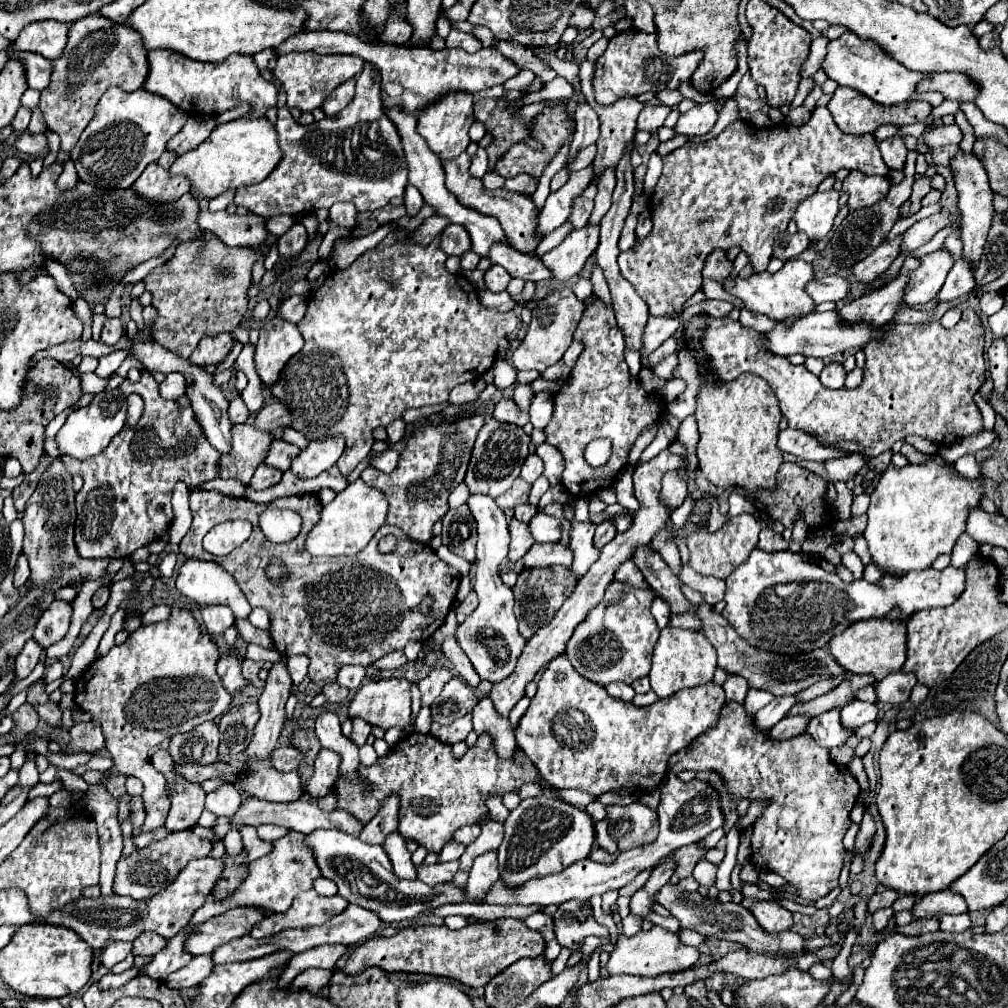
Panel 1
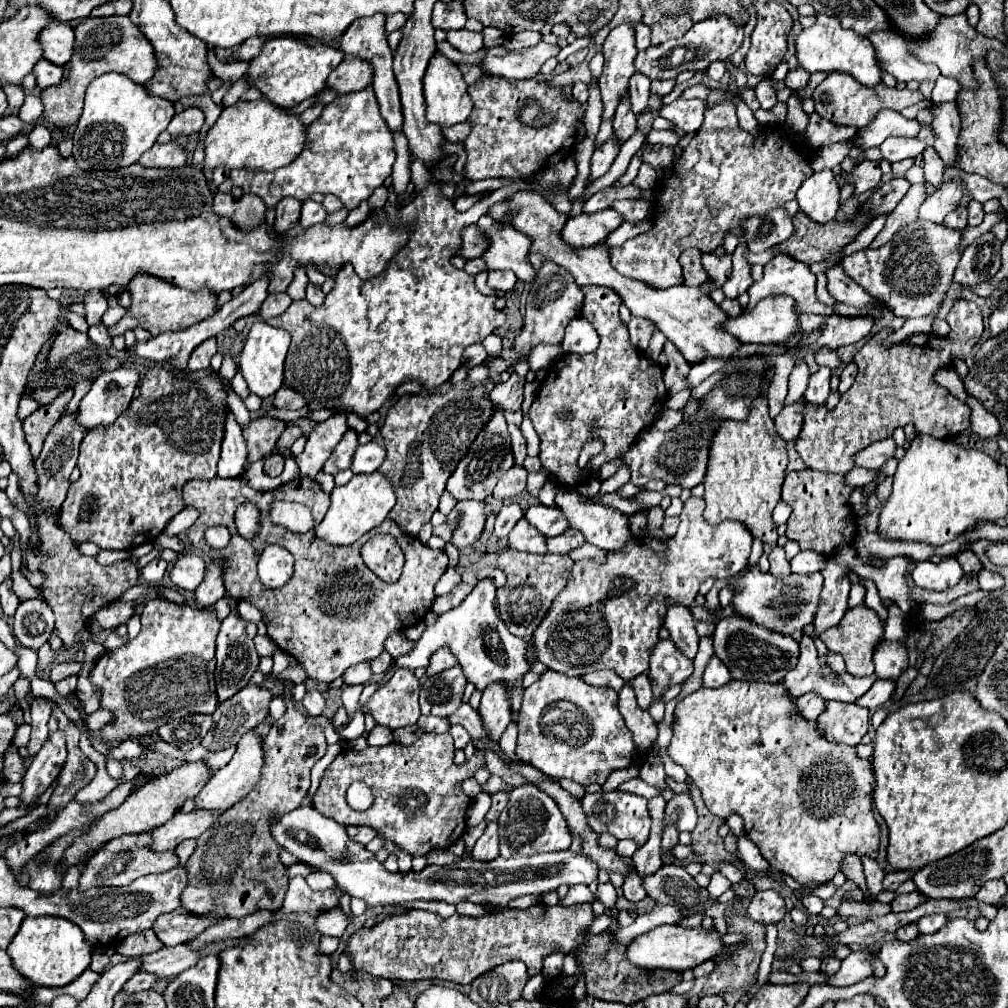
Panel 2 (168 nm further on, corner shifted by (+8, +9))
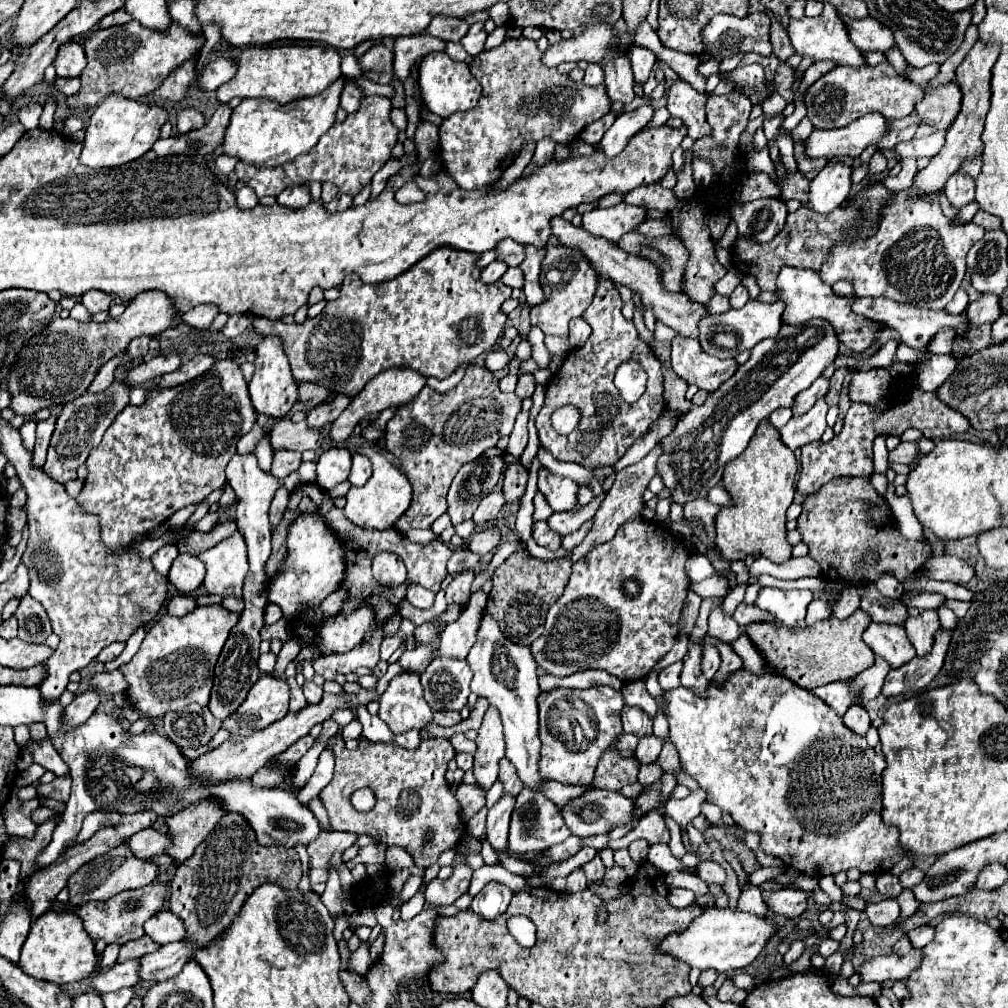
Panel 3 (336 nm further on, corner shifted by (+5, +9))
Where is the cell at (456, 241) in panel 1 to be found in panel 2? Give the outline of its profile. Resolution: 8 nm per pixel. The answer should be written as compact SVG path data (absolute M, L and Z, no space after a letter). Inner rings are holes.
M466 226L462 230L462 250L460 250L460 256L464 256L466 260L482 258L484 250L488 250L488 240L484 238L484 234L480 234L480 230L476 230L476 226Z

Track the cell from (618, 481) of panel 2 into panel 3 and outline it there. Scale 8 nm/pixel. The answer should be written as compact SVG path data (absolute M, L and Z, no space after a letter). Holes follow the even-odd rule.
M604 493L595 496L587 506L581 506L579 510L573 510L573 512L567 512L567 514L563 514L563 512L553 512L553 514L549 516L547 524L549 524L551 530L555 530L557 534L567 536L567 534L575 532L585 520L591 520L591 518L595 516L597 508L601 506L605 497L606 494Z

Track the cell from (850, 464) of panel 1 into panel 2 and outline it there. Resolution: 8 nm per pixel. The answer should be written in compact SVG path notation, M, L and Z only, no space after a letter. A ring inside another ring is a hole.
M886 438L886 440L874 442L868 448L864 448L862 452L858 452L856 458L854 458L854 462L856 462L856 466L864 466L864 468L878 470L878 468L882 468L882 464L886 460L890 460L894 456L894 450L896 448L898 446L896 446L894 438Z

